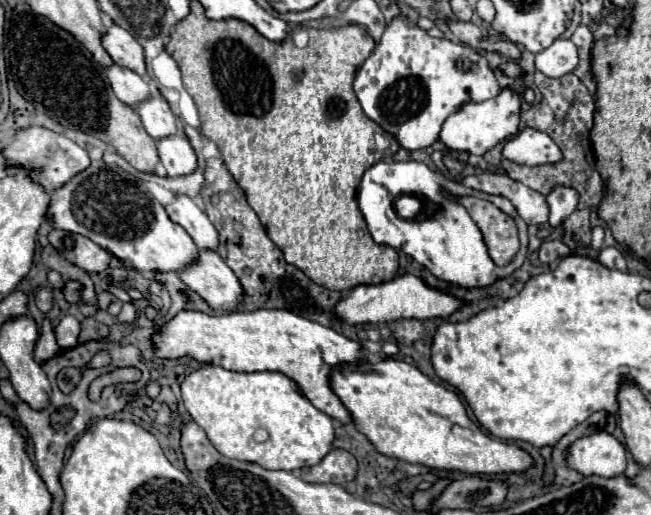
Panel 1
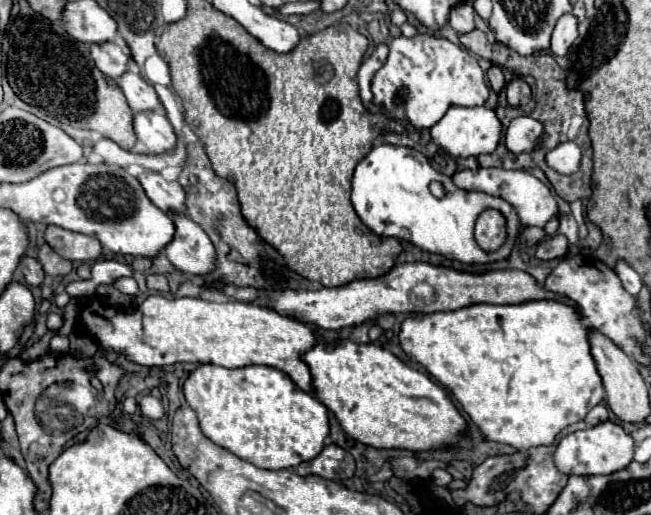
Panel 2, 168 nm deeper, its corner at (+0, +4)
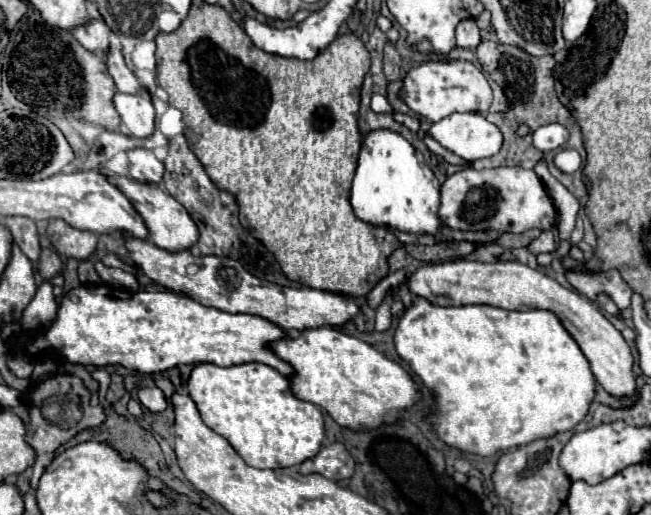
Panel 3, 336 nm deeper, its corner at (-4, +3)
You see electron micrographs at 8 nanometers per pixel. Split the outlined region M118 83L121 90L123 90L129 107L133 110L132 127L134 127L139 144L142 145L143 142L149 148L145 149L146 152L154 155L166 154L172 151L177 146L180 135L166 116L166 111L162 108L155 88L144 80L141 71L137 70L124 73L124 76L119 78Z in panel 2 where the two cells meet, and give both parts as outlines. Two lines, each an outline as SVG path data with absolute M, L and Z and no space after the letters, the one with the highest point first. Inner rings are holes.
M141 71L124 73L118 83L133 113L154 112L162 107L157 91L143 79Z
M164 108L154 112L134 113L132 117L136 139L139 144L145 144L147 153L154 155L166 154L177 146L179 133L166 116Z

